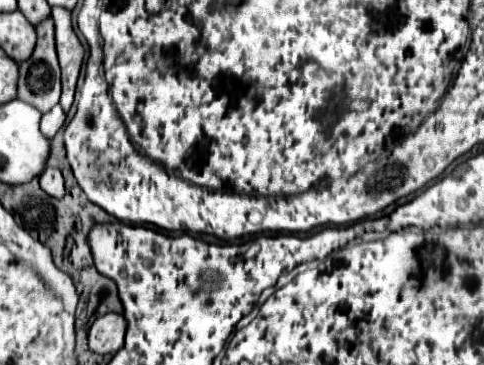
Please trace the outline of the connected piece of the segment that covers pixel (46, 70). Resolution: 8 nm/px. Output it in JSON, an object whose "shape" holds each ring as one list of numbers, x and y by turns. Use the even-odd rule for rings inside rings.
{"shape":[[43,19,37,27,37,45,33,49,33,55,19,63,19,85,17,85,17,97,25,103,31,103,41,113,47,113,53,105,59,103,61,95,61,81,59,81,59,63,55,53,55,37,53,37,53,19]]}

